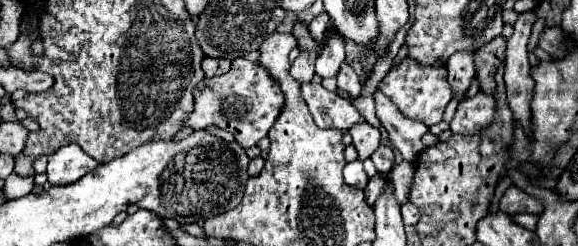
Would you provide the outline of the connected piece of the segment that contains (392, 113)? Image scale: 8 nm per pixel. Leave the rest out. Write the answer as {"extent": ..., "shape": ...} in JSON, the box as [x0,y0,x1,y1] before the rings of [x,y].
{"extent":[374,88,428,162],"shape":[[[378,88],[374,92],[374,102],[376,116],[390,134],[390,144],[394,144],[402,152],[404,160],[414,162],[418,158],[418,152],[424,150],[422,136],[428,132],[428,126],[406,118]]]}

